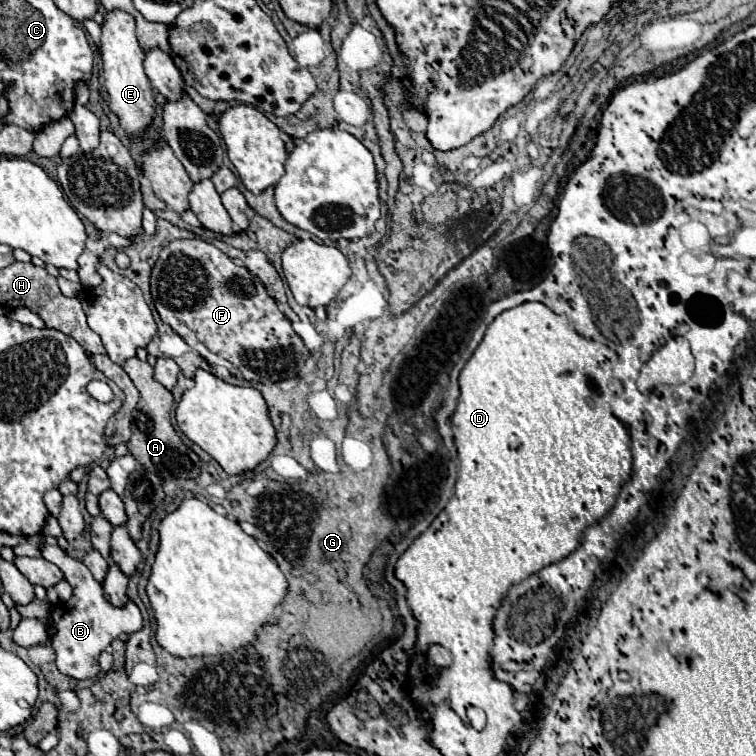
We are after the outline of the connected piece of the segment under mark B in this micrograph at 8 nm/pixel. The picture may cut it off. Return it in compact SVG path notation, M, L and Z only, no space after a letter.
M47 545L43 551L43 557L51 563L55 563L63 573L65 579L71 583L73 597L69 601L65 601L63 605L57 605L57 613L51 613L51 619L55 621L57 627L57 635L51 639L55 651L57 651L57 669L69 677L75 679L91 679L99 673L99 653L105 649L107 643L111 643L113 639L123 639L129 637L131 633L139 631L143 627L141 621L141 611L139 607L129 601L123 609L113 607L105 595L103 595L103 587L91 577L91 571L77 559L69 557L67 553L61 551L59 545L51 547Z

